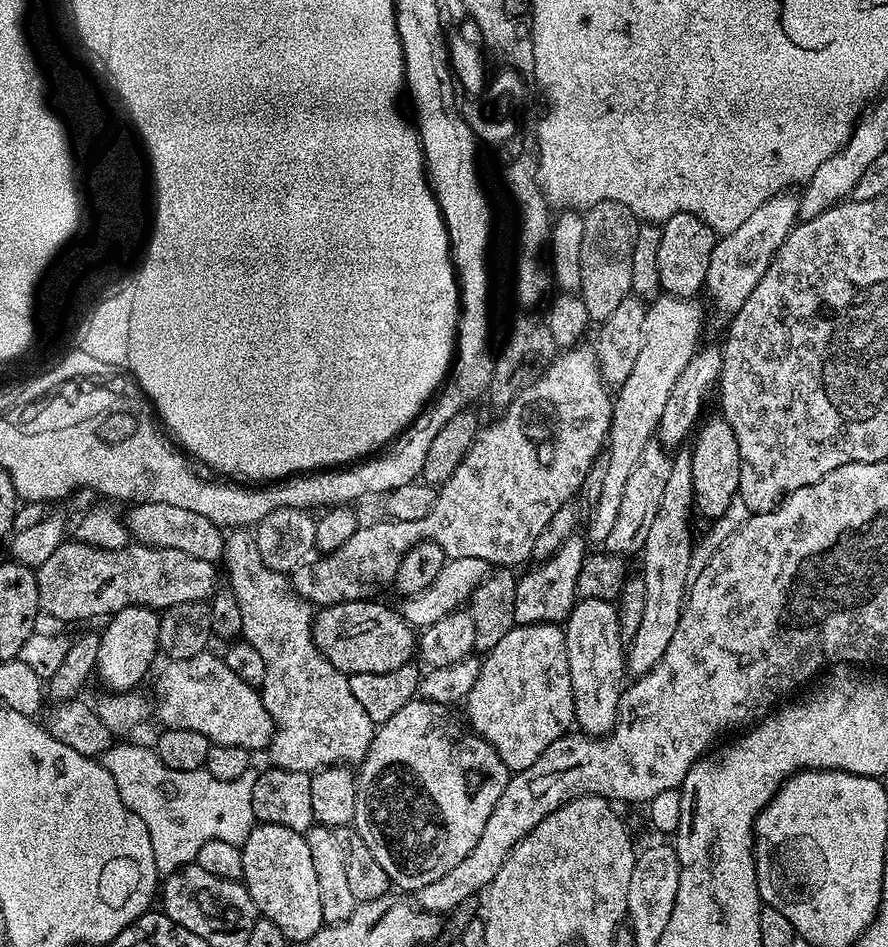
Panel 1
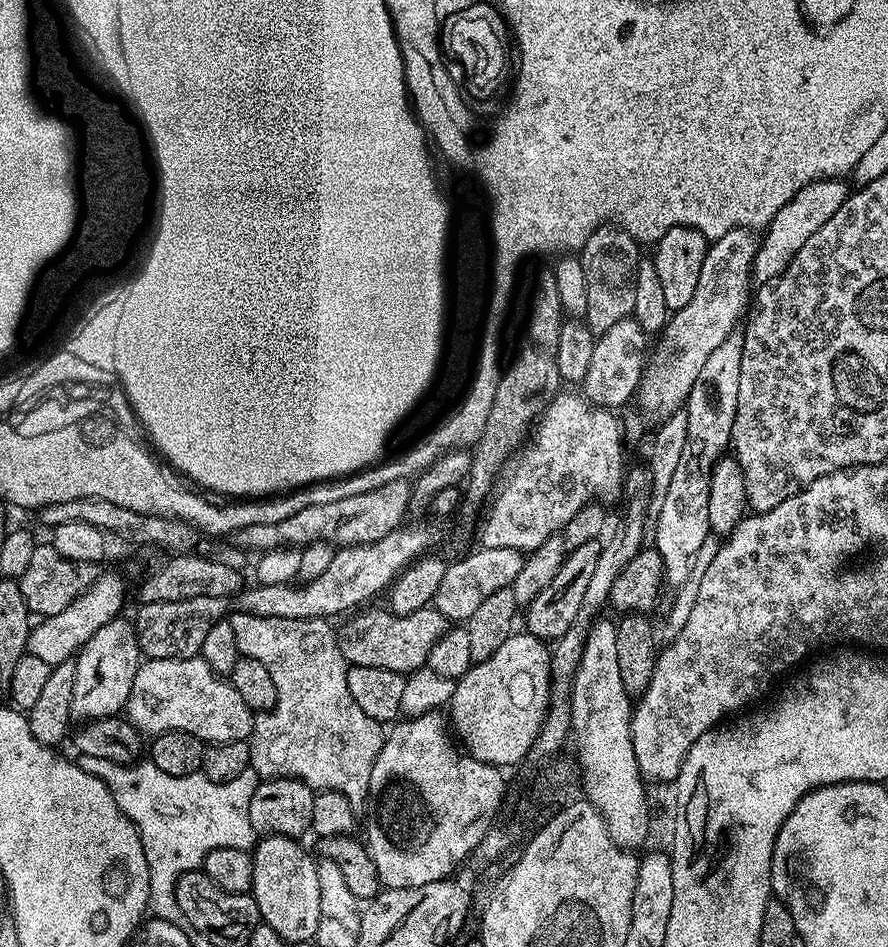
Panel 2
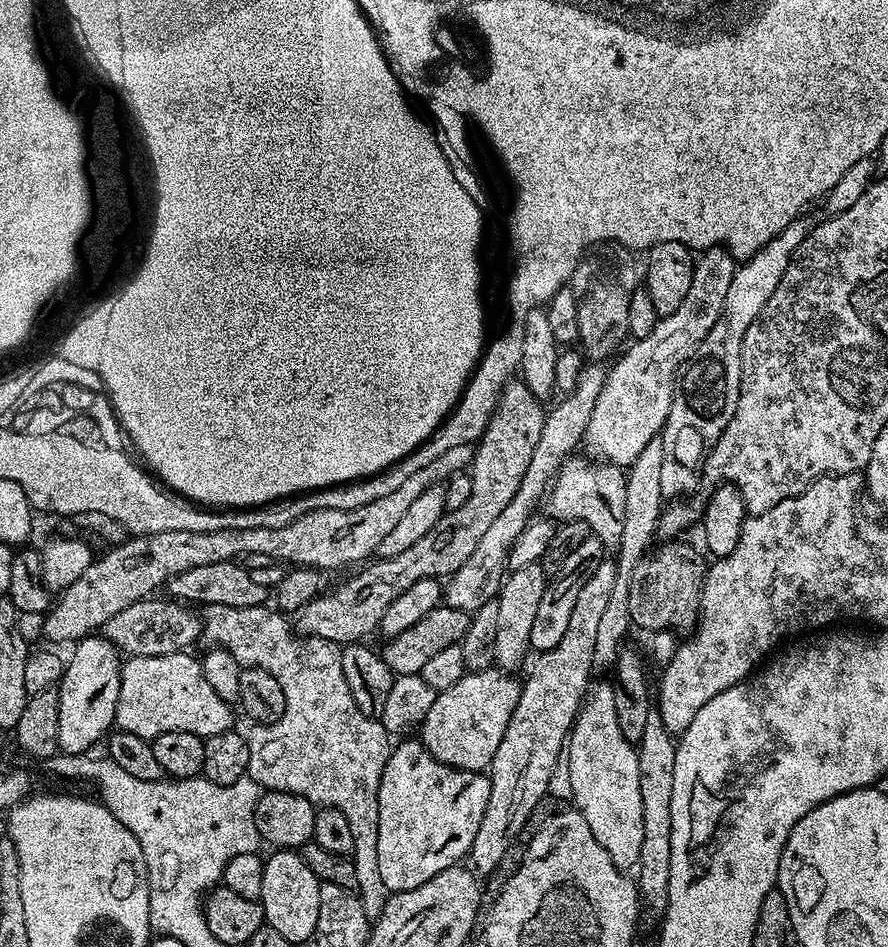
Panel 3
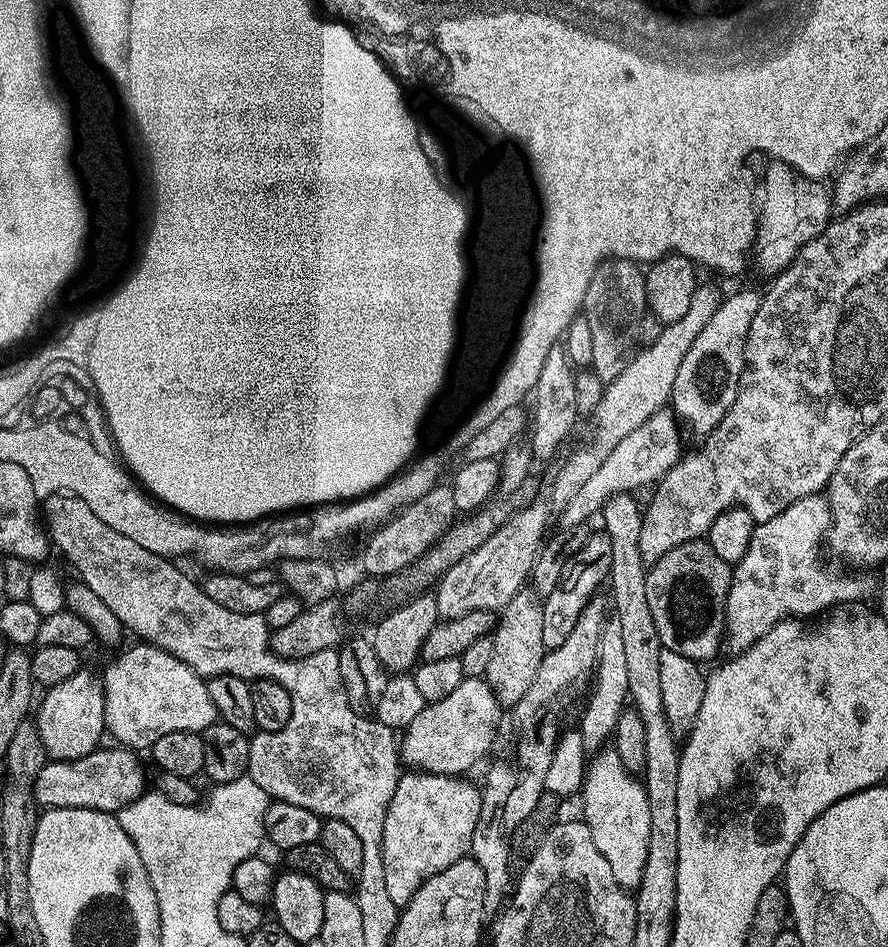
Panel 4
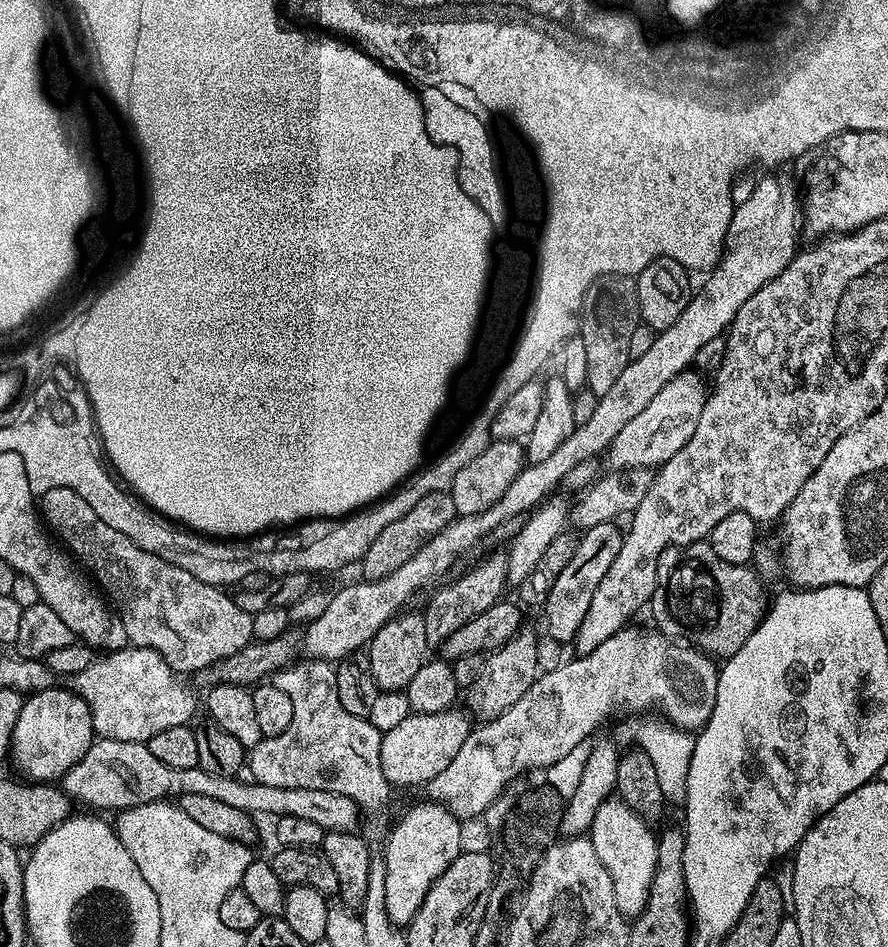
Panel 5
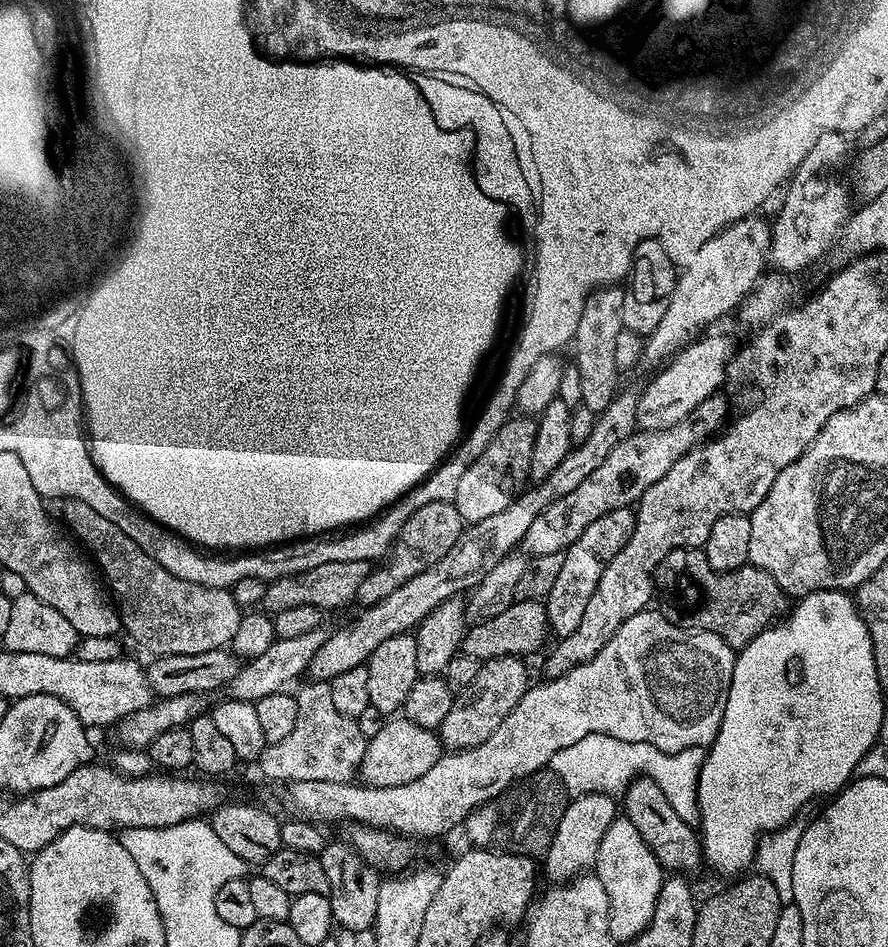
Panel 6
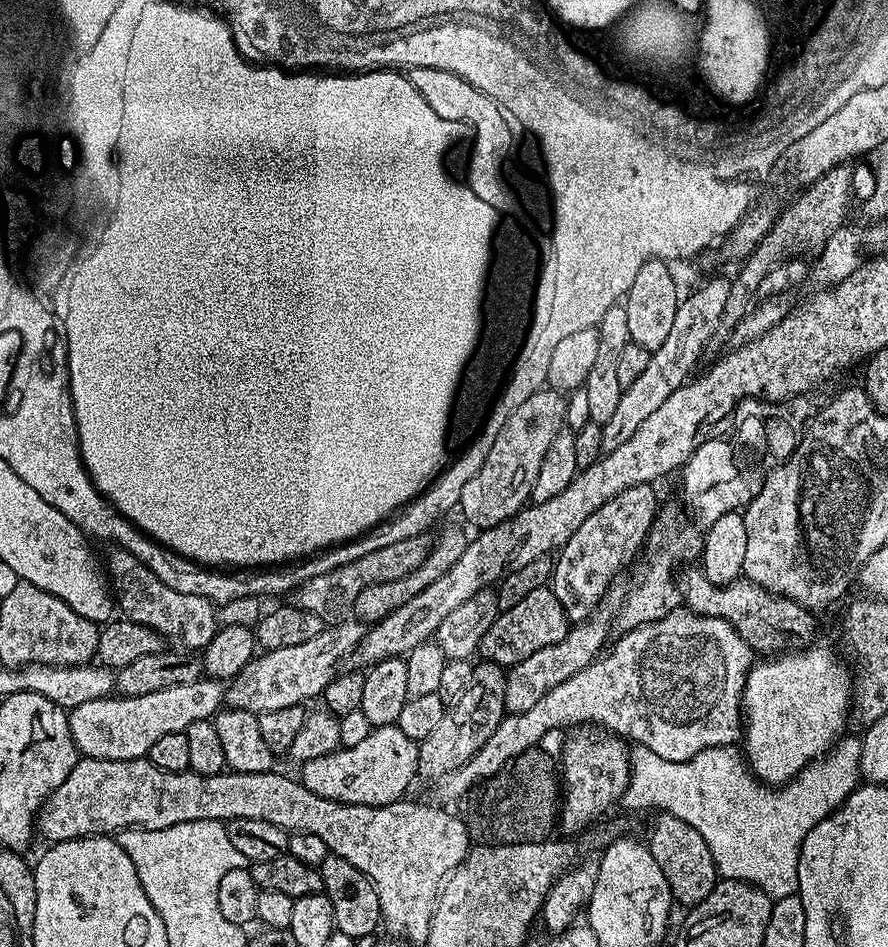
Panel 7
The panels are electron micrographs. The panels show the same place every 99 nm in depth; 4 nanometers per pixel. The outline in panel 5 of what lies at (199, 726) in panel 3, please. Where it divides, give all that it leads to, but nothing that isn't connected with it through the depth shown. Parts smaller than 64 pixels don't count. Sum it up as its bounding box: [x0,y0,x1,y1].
[70,646,196,744]

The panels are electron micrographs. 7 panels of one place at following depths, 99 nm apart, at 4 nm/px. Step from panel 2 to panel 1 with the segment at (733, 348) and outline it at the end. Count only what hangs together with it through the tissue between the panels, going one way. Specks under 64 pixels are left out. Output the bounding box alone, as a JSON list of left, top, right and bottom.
[626,450,694,677]

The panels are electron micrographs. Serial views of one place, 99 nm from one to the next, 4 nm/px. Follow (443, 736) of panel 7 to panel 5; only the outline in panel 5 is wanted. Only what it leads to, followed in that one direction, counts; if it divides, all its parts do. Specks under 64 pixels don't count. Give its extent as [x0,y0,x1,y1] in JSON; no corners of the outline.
[467,630,541,722]

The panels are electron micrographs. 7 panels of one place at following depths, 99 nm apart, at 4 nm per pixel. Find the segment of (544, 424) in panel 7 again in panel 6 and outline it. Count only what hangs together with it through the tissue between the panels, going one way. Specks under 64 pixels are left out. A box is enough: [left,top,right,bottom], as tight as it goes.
[455,418,537,525]

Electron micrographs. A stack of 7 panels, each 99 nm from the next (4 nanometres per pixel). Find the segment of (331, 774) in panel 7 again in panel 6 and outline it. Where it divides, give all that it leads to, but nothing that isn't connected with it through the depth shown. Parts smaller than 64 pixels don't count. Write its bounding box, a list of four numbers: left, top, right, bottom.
[359,718,442,788]

